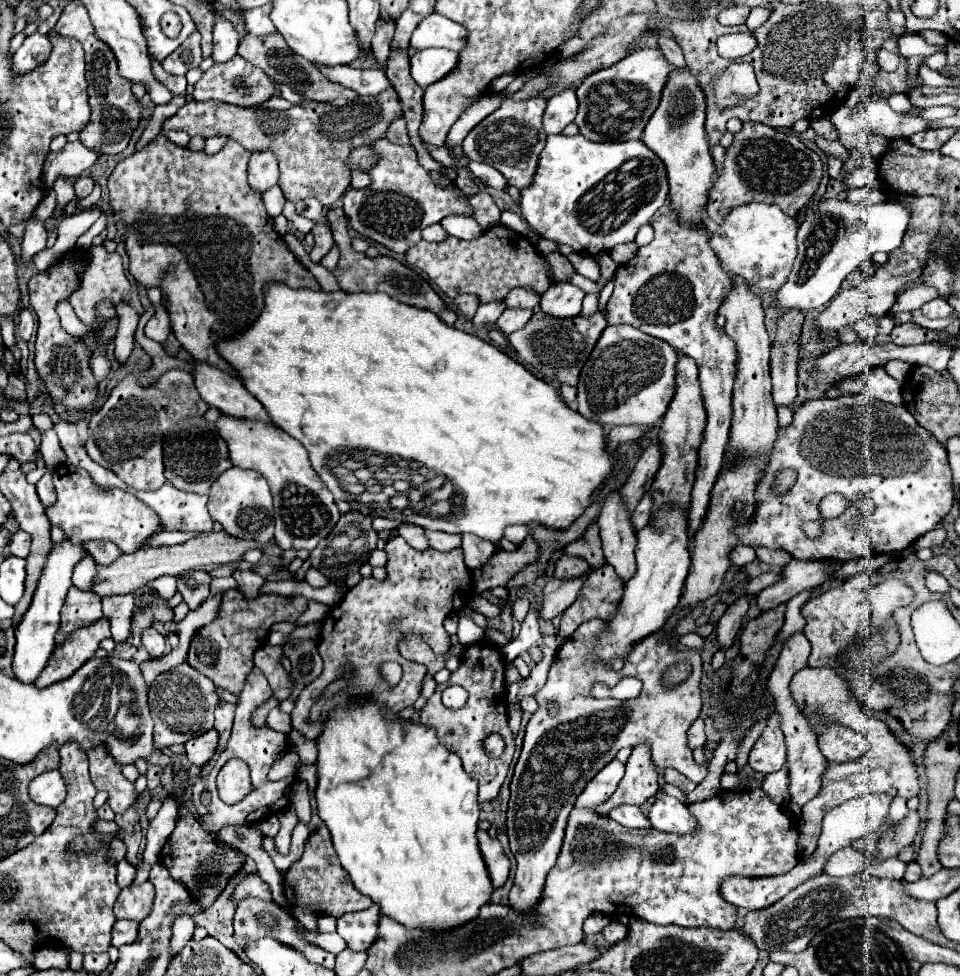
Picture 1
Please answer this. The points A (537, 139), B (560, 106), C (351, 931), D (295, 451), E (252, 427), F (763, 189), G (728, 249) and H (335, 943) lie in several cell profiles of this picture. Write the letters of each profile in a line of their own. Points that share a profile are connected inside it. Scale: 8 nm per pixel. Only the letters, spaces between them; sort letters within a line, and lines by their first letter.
A
B
C
D E
F
G
H

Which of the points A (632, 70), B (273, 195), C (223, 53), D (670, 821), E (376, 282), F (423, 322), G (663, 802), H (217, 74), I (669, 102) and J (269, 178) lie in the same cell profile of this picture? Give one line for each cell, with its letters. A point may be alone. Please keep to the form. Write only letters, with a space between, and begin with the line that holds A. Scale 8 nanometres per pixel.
A
B
C
D G
E
F
H
I
J

